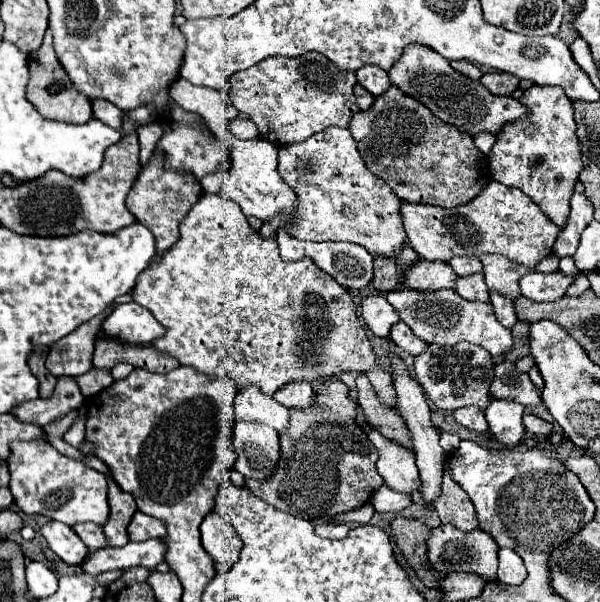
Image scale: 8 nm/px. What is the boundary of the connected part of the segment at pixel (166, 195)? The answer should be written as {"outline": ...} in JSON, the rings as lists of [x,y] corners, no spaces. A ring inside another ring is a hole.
{"outline":[[[154,149],[150,161],[142,169],[140,177],[134,181],[134,187],[130,189],[128,199],[126,199],[126,207],[136,215],[136,219],[144,227],[148,227],[152,231],[152,235],[156,239],[156,255],[158,257],[164,255],[180,239],[180,233],[178,233],[180,221],[188,215],[192,205],[204,193],[198,179],[192,173],[166,169],[162,161],[164,161],[164,153],[160,149]]]}

